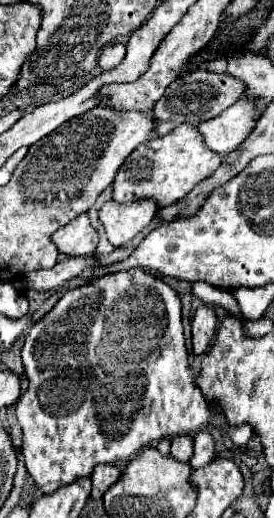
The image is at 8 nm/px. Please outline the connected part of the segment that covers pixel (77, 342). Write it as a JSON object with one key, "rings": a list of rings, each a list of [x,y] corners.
{"rings":[[[128,269],[128,271],[120,271],[120,273],[112,273],[112,275],[104,275],[100,279],[94,279],[90,283],[84,283],[76,289],[70,289],[64,293],[64,297],[54,305],[54,309],[50,313],[46,313],[36,325],[32,325],[30,333],[26,335],[24,341],[24,355],[22,355],[22,363],[24,363],[24,371],[26,377],[30,381],[28,391],[20,397],[18,407],[16,407],[16,417],[22,425],[24,431],[24,443],[22,443],[22,455],[26,461],[26,469],[30,473],[30,477],[34,479],[36,487],[42,493],[54,493],[56,489],[76,481],[78,477],[88,477],[92,473],[92,469],[98,463],[116,463],[116,461],[128,461],[132,459],[132,455],[136,455],[142,447],[150,445],[152,441],[160,441],[160,439],[172,439],[178,435],[192,435],[196,433],[200,427],[204,425],[212,425],[216,429],[228,431],[230,441],[236,443],[236,447],[244,447],[250,439],[252,439],[252,429],[242,425],[242,427],[232,427],[228,425],[228,421],[224,419],[224,415],[214,413],[208,407],[208,401],[204,399],[204,395],[200,393],[198,387],[194,387],[194,373],[188,367],[188,351],[186,351],[186,341],[184,341],[184,329],[182,329],[182,309],[180,309],[180,297],[178,293],[164,283],[160,277],[142,271],[142,269]]]}

